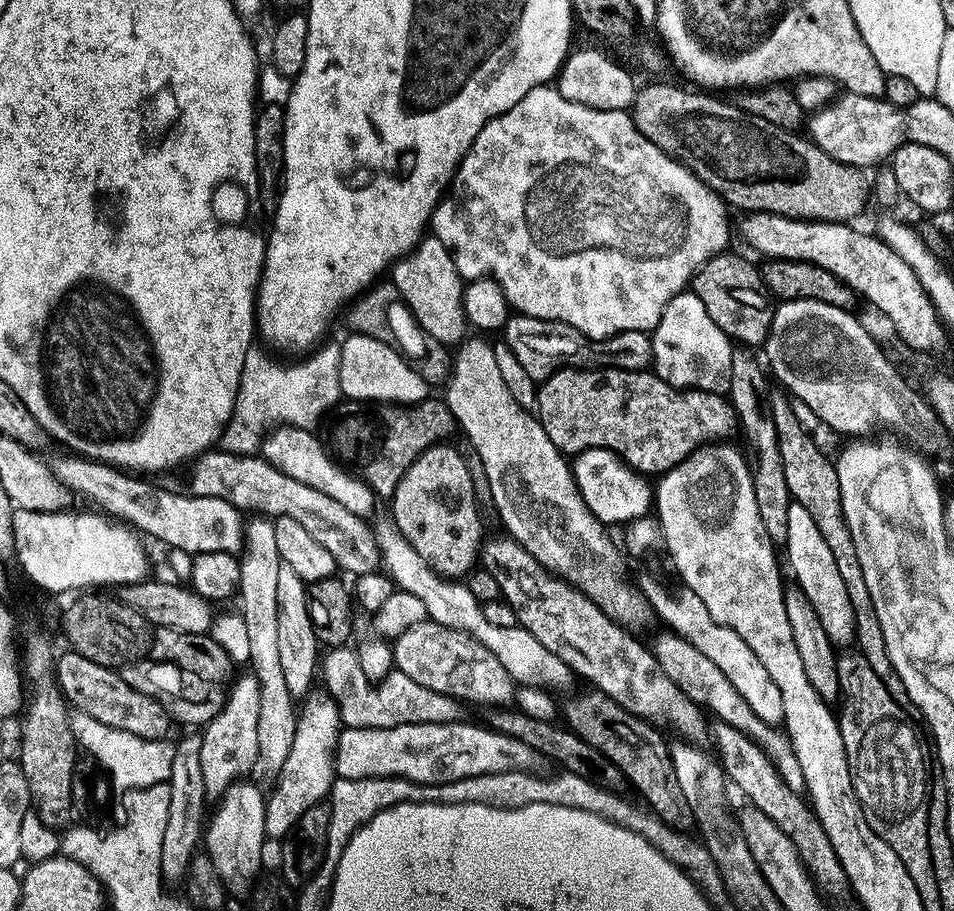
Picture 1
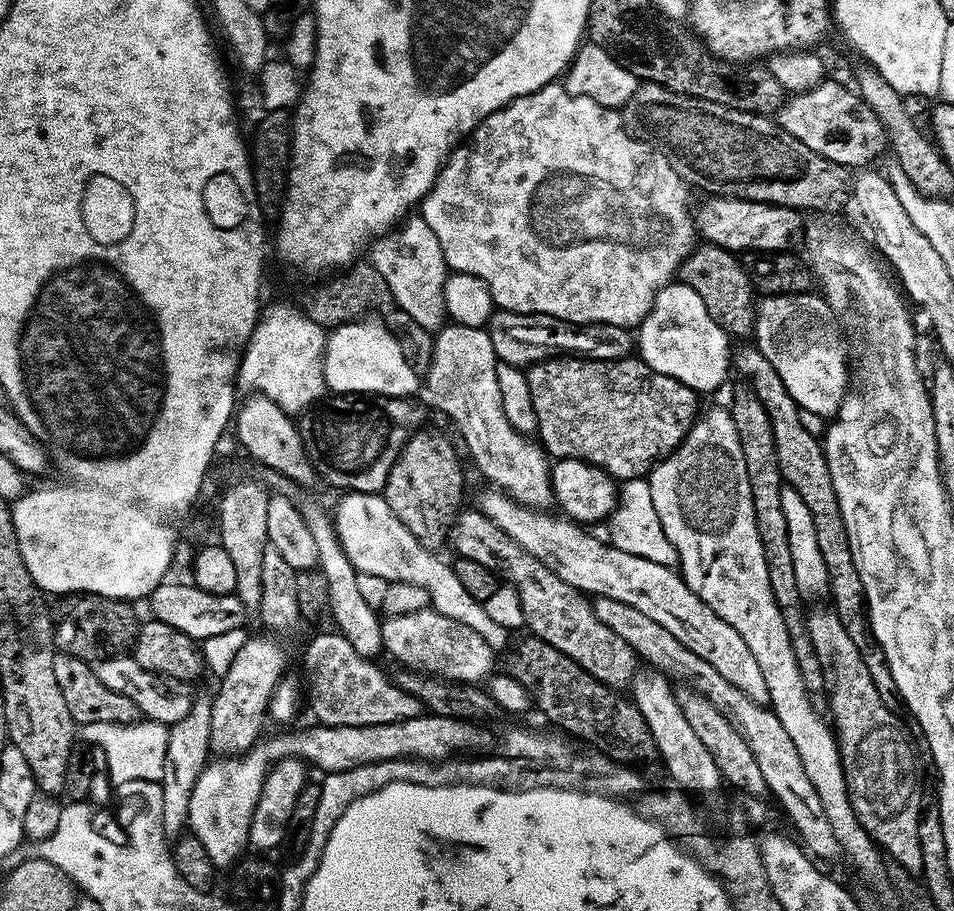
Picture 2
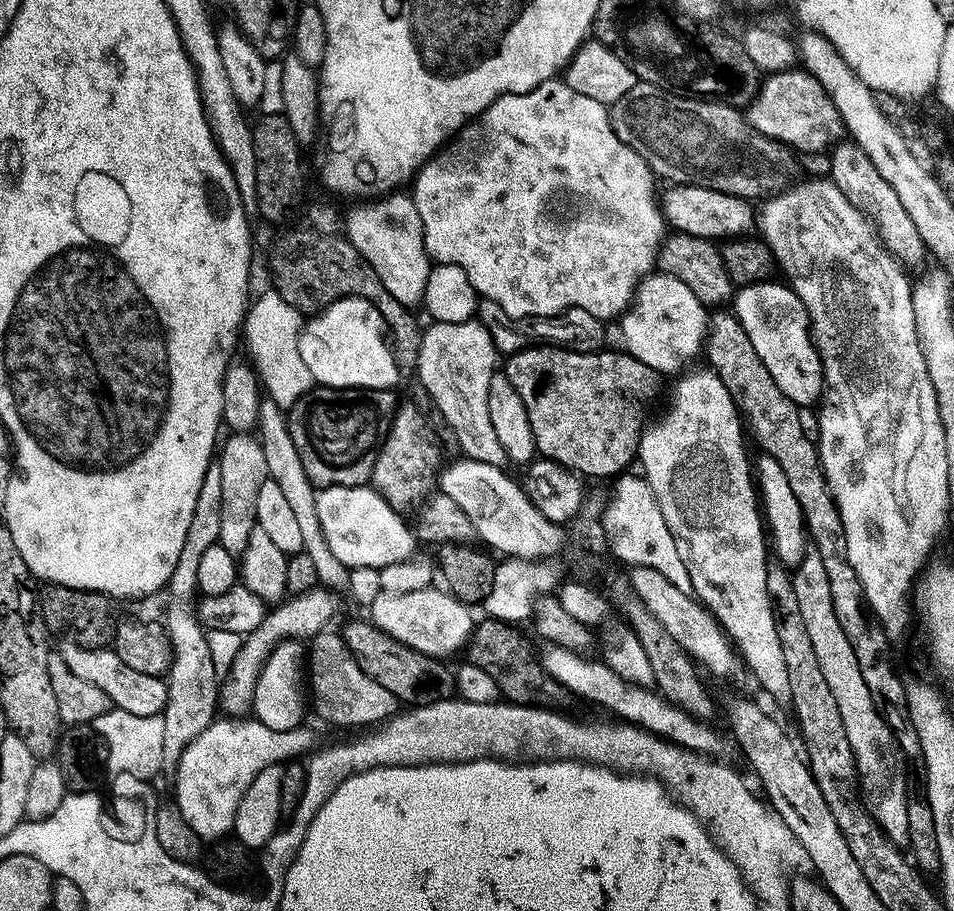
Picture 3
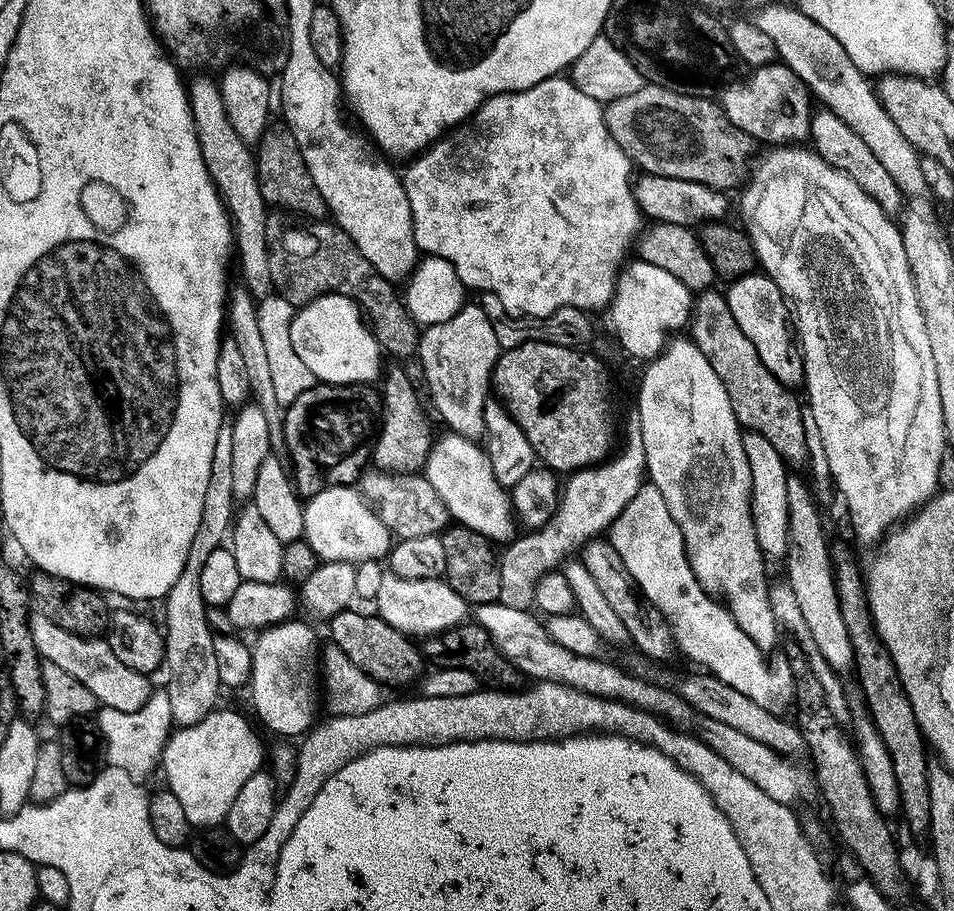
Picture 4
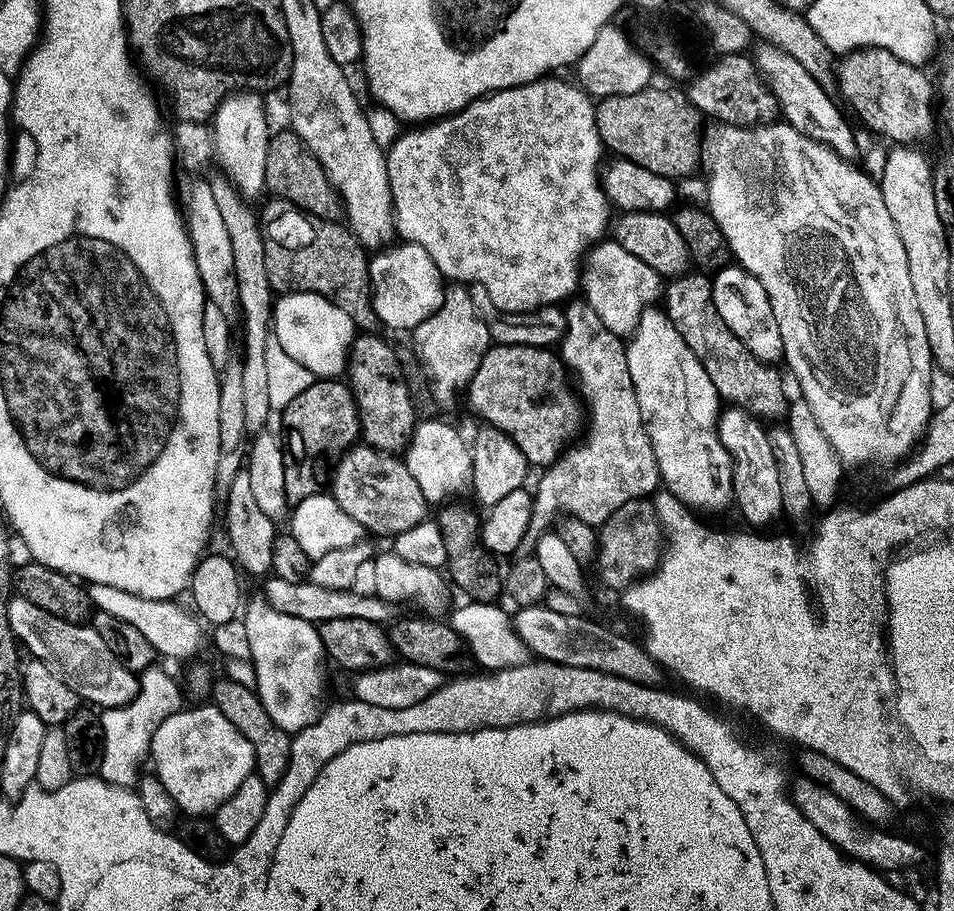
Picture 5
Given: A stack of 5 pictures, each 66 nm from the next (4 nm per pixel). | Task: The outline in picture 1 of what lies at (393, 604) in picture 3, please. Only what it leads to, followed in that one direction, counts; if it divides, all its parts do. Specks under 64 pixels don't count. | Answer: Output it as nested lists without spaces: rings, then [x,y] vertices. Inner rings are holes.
[[[424,619],[417,625],[410,626],[409,629],[398,636],[391,645],[393,658],[395,660],[395,671],[406,674],[406,678],[414,678],[418,686],[426,686],[443,696],[450,696],[453,700],[469,702],[473,700],[479,706],[508,706],[514,700],[514,681],[510,673],[504,669],[502,662],[482,646],[470,634],[462,630],[454,630],[450,626],[436,624],[433,620]]]

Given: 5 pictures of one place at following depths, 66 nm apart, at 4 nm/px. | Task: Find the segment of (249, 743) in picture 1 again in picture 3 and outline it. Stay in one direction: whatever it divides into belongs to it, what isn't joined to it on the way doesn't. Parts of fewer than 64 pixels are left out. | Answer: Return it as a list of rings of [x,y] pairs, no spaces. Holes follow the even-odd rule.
[[[317,586],[309,592],[293,595],[285,599],[279,606],[273,607],[258,626],[258,630],[243,637],[241,648],[233,662],[232,669],[223,679],[220,688],[219,709],[232,718],[242,718],[251,713],[256,684],[263,674],[270,654],[280,645],[282,640],[311,641],[329,627],[332,615],[336,612],[336,600],[331,591],[323,586]]]

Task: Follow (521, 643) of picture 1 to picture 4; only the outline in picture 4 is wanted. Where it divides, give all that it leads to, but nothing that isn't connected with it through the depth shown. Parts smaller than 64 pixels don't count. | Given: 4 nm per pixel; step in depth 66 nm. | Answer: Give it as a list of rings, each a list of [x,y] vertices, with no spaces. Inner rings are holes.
[[[325,486],[304,504],[304,534],[302,540],[321,561],[365,560],[383,561],[392,551],[394,537],[368,507],[363,496],[350,486]]]

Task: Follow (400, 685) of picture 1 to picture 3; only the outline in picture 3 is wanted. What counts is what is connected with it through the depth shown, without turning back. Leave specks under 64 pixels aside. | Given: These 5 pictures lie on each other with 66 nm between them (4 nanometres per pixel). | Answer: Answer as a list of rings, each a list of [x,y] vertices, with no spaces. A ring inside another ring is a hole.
[[[325,630],[316,637],[313,637],[308,646],[308,680],[310,683],[310,692],[314,694],[314,708],[318,715],[328,724],[337,724],[340,728],[352,728],[355,724],[375,725],[377,722],[388,720],[393,713],[397,711],[398,701],[386,686],[378,686],[369,678],[360,667],[356,660],[350,654],[350,650],[344,644],[343,637],[339,633],[332,633],[332,630]]]

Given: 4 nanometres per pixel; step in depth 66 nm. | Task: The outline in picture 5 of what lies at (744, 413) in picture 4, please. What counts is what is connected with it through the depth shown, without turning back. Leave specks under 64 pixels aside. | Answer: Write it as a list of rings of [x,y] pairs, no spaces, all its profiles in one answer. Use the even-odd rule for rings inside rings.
[[[692,270],[675,277],[667,285],[666,311],[668,319],[682,334],[686,346],[702,362],[710,382],[714,382],[716,393],[731,405],[739,405],[764,422],[776,422],[788,408],[788,396],[784,393],[784,380],[775,372],[771,363],[760,360],[722,322],[712,297],[712,281],[703,271]]]

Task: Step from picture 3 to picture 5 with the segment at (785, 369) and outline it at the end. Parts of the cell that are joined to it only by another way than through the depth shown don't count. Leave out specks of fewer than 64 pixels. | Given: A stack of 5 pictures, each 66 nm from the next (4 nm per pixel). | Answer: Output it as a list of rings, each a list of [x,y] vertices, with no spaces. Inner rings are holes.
[[[739,266],[720,269],[711,277],[712,297],[722,322],[734,330],[734,334],[752,353],[765,362],[776,362],[784,355],[782,334],[778,330],[778,318],[774,316],[774,306],[762,290],[762,282],[754,274]]]

